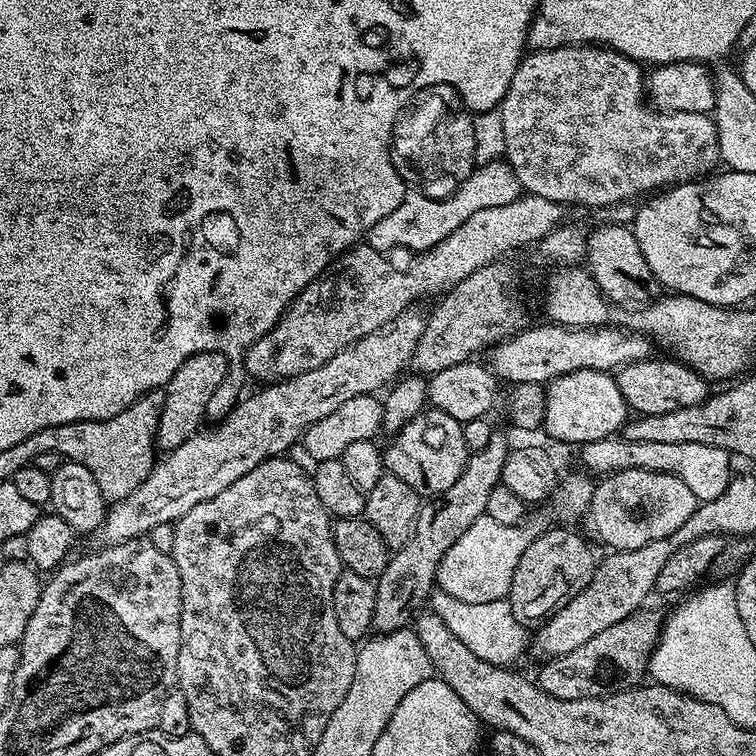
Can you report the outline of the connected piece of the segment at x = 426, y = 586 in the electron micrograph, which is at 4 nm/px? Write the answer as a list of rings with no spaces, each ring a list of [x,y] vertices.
[[[494,432],[482,450],[469,455],[462,474],[458,474],[458,482],[454,482],[450,490],[421,503],[414,534],[406,546],[395,549],[389,555],[386,570],[382,570],[382,574],[375,579],[376,601],[372,626],[377,633],[396,632],[409,627],[417,613],[429,603],[437,587],[438,566],[442,558],[446,558],[446,550],[450,550],[450,546],[454,546],[454,542],[458,542],[458,538],[462,538],[462,534],[474,526],[479,516],[489,511],[491,491],[501,485],[500,475],[506,466],[509,451],[510,443],[505,436]]]

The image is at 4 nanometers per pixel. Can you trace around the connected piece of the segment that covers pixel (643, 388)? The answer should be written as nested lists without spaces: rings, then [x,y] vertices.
[[[649,358],[639,360],[619,369],[615,373],[618,390],[622,390],[622,398],[626,398],[629,409],[641,416],[650,414],[670,414],[672,410],[682,410],[686,406],[698,406],[710,395],[709,381],[698,375],[688,365],[675,358],[656,360]]]

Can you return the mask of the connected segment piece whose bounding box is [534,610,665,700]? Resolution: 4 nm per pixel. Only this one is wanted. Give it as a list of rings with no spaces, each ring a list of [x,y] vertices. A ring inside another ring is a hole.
[[[641,610],[622,618],[622,622],[614,622],[614,626],[609,626],[606,630],[602,630],[602,634],[590,638],[590,642],[576,647],[575,650],[570,650],[570,654],[551,657],[541,666],[540,673],[534,676],[535,683],[540,685],[543,692],[559,700],[606,696],[610,692],[625,692],[628,688],[637,687],[645,679],[643,676],[646,676],[648,672],[648,663],[653,650],[656,648],[656,643],[660,641],[660,634],[665,621],[663,615],[659,616],[656,612],[648,611]]]

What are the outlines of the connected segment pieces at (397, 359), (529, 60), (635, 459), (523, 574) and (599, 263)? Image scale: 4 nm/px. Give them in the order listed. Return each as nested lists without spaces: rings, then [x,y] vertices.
[[[420,310],[402,313],[398,318],[394,318],[394,322],[382,326],[382,330],[374,330],[374,334],[366,334],[366,338],[354,342],[349,348],[342,349],[338,354],[334,354],[334,358],[330,358],[314,370],[269,383],[261,387],[264,389],[254,393],[253,396],[245,395],[239,403],[235,404],[232,412],[212,426],[209,432],[201,430],[186,442],[182,442],[182,446],[167,453],[153,468],[146,482],[142,482],[142,486],[134,490],[134,494],[130,494],[107,509],[104,526],[98,532],[98,536],[104,539],[101,541],[105,545],[121,544],[139,536],[148,536],[154,530],[154,526],[175,525],[176,521],[182,519],[188,511],[194,510],[198,502],[206,502],[214,498],[214,494],[220,494],[222,490],[226,490],[227,486],[232,485],[243,474],[249,473],[254,466],[260,465],[264,460],[283,457],[287,453],[284,451],[295,440],[297,443],[311,424],[326,418],[326,414],[334,414],[334,410],[338,410],[342,402],[350,402],[350,398],[379,393],[379,388],[387,389],[411,365],[414,350],[422,338],[426,316],[424,312],[416,311]]]
[[[570,44],[563,48],[541,48],[539,50],[532,50],[525,55],[524,59],[520,61],[518,70],[514,74],[514,78],[510,82],[510,86],[506,90],[504,100],[500,103],[499,112],[502,116],[503,133],[506,138],[506,146],[504,156],[506,161],[514,174],[517,176],[517,180],[520,183],[521,189],[529,196],[541,196],[542,198],[550,198],[550,202],[558,202],[561,206],[569,206],[568,204],[581,204],[584,208],[605,208],[605,210],[611,209],[613,206],[623,204],[625,202],[635,201],[635,196],[640,196],[643,192],[647,194],[655,193],[657,190],[667,189],[669,186],[675,186],[685,182],[691,182],[697,178],[703,177],[704,172],[712,164],[712,159],[715,161],[718,156],[718,133],[716,130],[715,119],[709,113],[706,112],[658,112],[652,107],[651,103],[646,99],[646,72],[641,65],[637,64],[635,60],[626,58],[621,52],[615,52],[613,48],[606,48],[603,46],[597,46],[594,44]]]
[[[623,438],[595,440],[592,444],[583,445],[579,449],[580,460],[589,468],[589,473],[597,472],[603,478],[613,472],[645,468],[655,472],[673,472],[690,490],[694,490],[697,501],[703,502],[718,498],[726,490],[726,486],[734,475],[733,457],[718,446],[702,446],[698,442],[630,442]]]
[[[568,526],[555,527],[549,532],[541,531],[536,539],[530,542],[530,546],[526,546],[526,554],[522,554],[522,558],[518,558],[518,566],[512,575],[506,599],[509,606],[512,607],[514,618],[518,618],[518,622],[525,626],[531,625],[531,620],[543,621],[551,616],[557,608],[570,603],[590,582],[598,563],[597,557],[592,557],[591,546],[578,533],[572,532],[576,530]]]
[[[605,222],[601,228],[589,231],[586,236],[586,271],[596,279],[605,300],[613,305],[637,304],[643,306],[653,299],[654,277],[631,227],[626,224]]]

